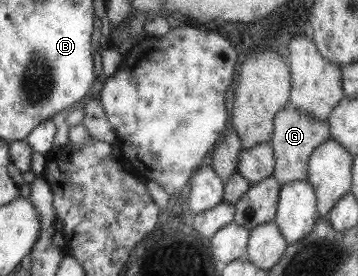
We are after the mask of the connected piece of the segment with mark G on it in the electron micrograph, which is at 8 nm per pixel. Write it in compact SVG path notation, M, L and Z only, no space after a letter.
M286 106L275 114L273 124L274 131L272 138L269 140L271 146L274 147L273 178L277 180L280 187L287 182L306 180L306 175L309 173L310 154L330 138L330 128L327 120L319 122L319 120L315 120L315 118L295 110L295 108Z

